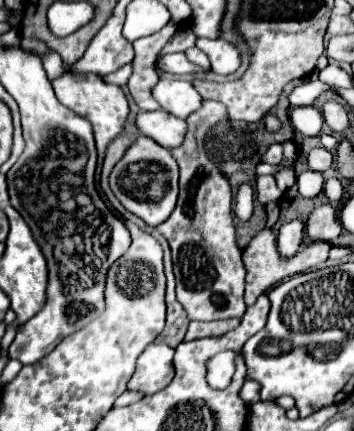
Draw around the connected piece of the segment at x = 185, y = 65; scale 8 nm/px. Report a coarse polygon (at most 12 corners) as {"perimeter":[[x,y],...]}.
{"perimeter":[[184,53],[158,55],[156,67],[168,73],[202,71]]}

